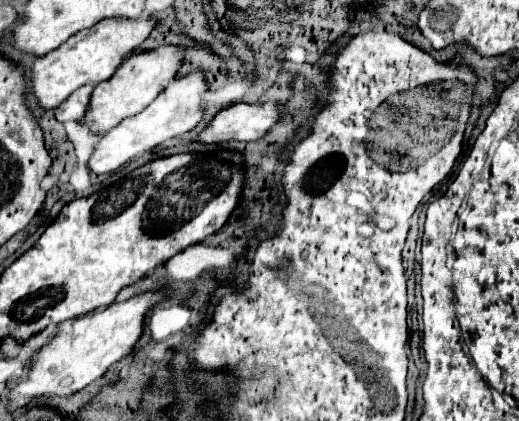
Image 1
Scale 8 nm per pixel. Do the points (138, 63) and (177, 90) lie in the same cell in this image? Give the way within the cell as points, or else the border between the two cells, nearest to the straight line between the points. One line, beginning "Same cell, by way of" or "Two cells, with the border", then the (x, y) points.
Two cells, with the border (123, 119), (132, 118), (139, 114), (141, 110), (144, 110), (155, 100), (156, 95), (159, 95), (159, 92), (169, 82), (175, 79)

